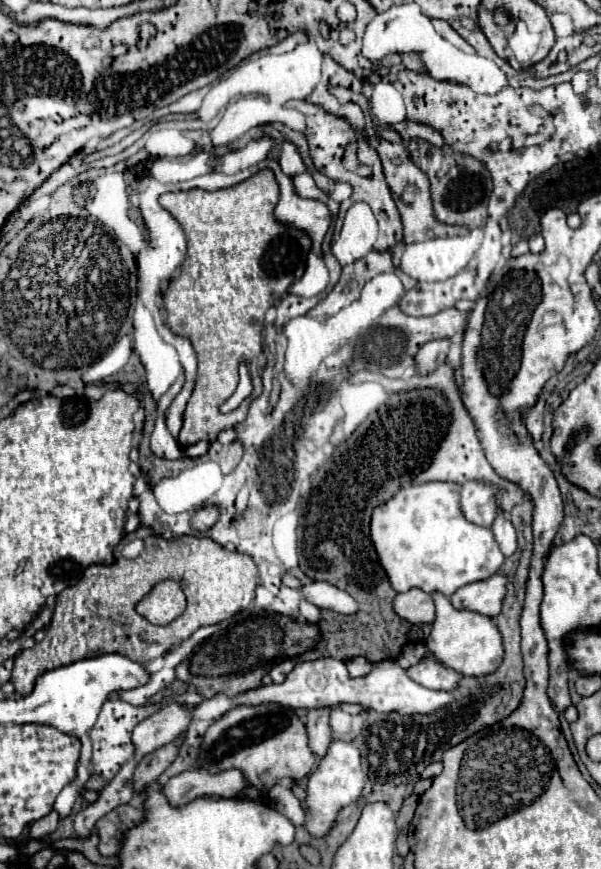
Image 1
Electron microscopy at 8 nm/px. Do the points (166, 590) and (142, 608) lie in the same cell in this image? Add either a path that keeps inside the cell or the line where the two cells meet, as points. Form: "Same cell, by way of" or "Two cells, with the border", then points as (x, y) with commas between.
Same cell, by way of (153, 597)

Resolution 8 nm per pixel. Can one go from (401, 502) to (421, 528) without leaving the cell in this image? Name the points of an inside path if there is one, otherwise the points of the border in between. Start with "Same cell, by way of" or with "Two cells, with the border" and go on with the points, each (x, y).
Same cell, by way of (393, 513), (420, 536)

